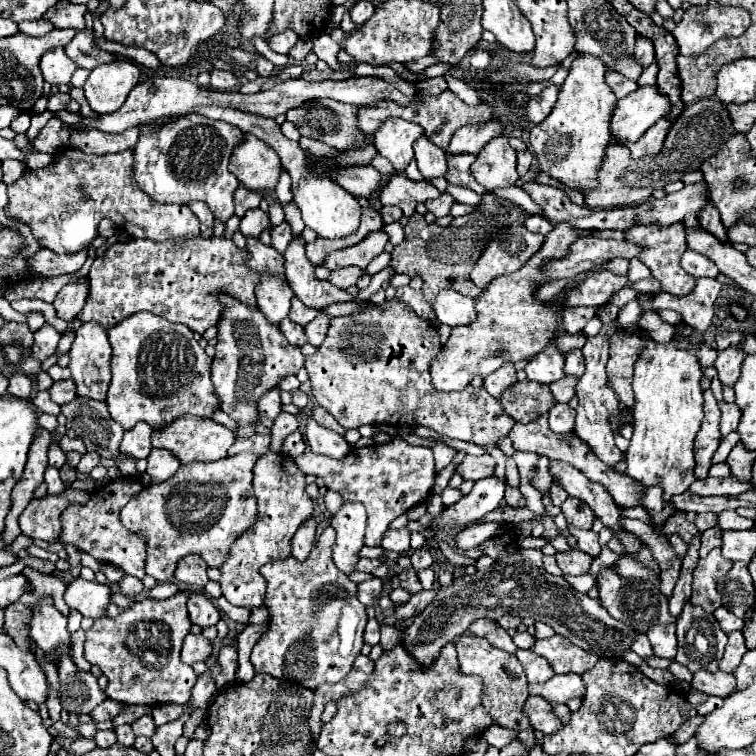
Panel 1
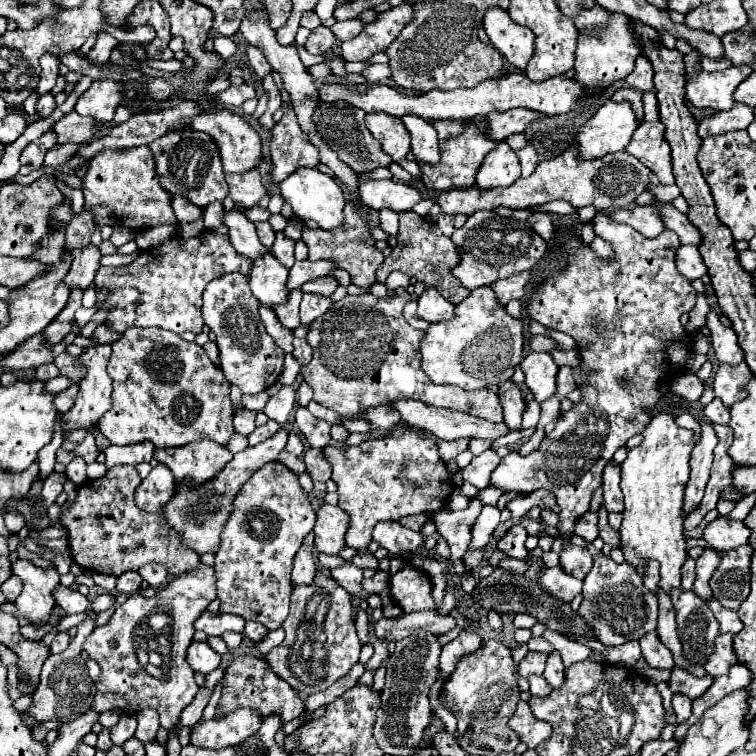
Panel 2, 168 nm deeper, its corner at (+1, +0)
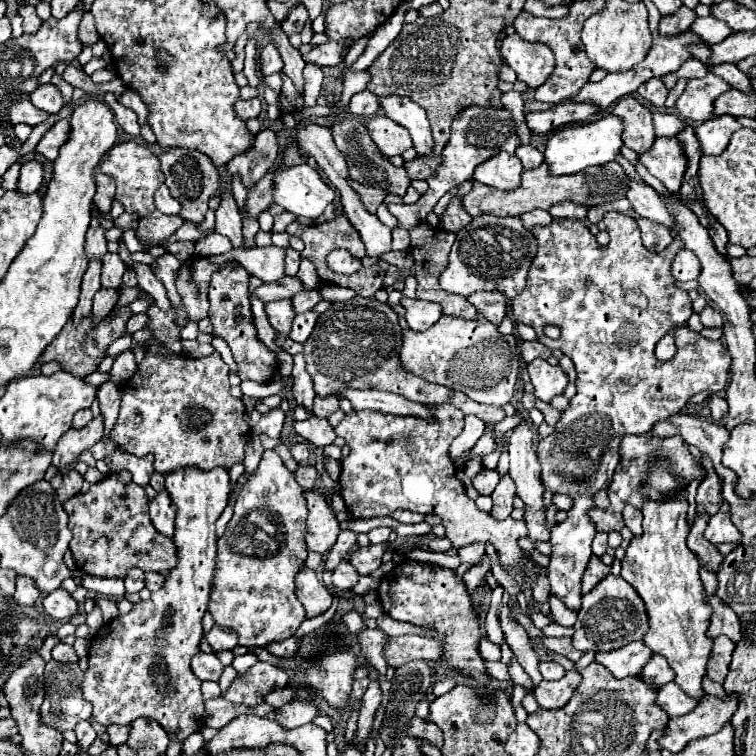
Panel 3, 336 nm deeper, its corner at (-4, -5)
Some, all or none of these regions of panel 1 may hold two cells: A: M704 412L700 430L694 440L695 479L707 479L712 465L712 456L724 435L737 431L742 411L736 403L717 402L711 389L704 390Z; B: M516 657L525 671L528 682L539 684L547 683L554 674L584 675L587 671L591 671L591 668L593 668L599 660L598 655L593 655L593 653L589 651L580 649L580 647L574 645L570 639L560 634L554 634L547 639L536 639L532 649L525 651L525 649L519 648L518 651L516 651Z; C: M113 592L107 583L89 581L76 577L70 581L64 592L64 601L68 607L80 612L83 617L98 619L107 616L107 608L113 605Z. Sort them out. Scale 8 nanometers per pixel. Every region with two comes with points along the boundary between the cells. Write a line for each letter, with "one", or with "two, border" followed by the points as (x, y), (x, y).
A: two, border (718, 402), (718, 410), (720, 412), (718, 430), (722, 436)
B: two, border (528, 650), (540, 654), (555, 673)
C: one

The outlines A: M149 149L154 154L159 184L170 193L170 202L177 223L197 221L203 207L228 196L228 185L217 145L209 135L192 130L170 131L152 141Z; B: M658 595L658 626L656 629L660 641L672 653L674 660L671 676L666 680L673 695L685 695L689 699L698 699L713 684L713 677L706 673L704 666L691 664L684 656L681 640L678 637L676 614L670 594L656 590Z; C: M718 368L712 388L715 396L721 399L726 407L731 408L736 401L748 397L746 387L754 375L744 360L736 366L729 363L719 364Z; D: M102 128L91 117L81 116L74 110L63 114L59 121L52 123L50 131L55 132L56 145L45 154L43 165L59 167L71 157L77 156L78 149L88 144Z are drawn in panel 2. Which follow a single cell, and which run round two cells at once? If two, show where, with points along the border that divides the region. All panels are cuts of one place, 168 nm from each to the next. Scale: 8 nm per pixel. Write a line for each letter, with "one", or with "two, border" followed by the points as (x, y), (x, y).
A: two, border (170, 194), (180, 194), (202, 208)
B: two, border (674, 666), (682, 667), (698, 677), (707, 675)
C: one
D: two, border (87, 143), (65, 142), (56, 144)

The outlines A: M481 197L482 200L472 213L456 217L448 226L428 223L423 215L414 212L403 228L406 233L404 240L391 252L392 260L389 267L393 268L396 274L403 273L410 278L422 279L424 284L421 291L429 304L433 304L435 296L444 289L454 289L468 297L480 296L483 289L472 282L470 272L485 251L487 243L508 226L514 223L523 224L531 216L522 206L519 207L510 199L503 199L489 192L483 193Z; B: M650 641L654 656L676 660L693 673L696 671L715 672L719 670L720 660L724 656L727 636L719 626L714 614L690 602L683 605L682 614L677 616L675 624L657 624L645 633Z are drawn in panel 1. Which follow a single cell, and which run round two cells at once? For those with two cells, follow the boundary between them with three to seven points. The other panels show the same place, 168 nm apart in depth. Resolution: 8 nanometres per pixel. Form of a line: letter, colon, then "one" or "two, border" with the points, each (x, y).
A: one
B: two, border (675, 624), (676, 642), (675, 659)

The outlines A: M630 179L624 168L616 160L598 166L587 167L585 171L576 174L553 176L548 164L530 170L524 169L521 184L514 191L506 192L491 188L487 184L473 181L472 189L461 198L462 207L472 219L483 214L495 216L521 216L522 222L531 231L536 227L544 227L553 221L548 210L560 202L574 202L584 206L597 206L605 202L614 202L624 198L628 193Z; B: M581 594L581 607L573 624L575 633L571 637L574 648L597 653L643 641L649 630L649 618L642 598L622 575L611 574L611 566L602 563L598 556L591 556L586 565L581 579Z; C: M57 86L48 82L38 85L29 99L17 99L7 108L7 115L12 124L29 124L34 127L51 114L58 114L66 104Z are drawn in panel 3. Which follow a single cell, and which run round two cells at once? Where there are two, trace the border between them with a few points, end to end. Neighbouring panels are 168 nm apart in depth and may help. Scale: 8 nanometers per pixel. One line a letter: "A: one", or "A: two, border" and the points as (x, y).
A: two, border (547, 210), (535, 208), (525, 211), (520, 215)
B: two, border (610, 573), (606, 574), (583, 595)
C: two, border (29, 99), (36, 107), (51, 113)

